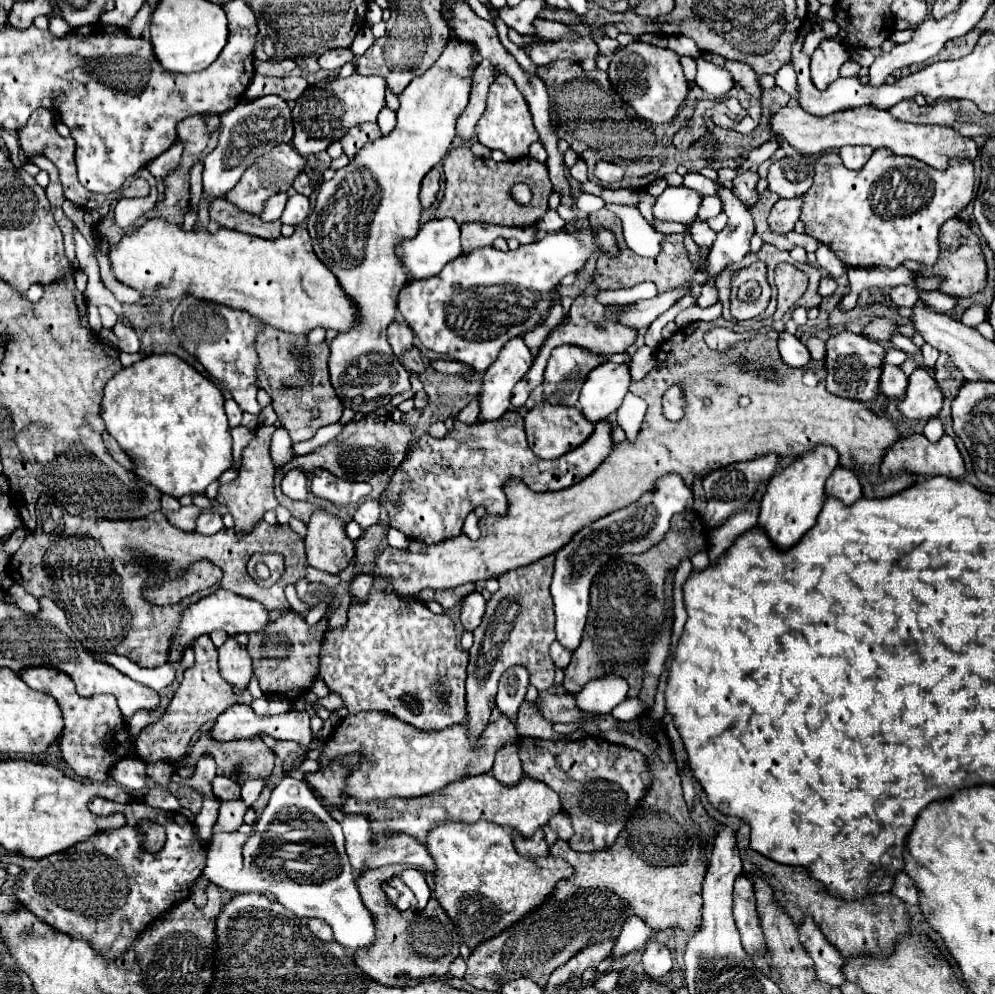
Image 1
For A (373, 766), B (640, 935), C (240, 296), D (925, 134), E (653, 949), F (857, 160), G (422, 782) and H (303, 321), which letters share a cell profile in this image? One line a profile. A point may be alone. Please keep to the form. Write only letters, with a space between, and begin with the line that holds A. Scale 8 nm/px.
A G
B
C H
D
E
F

